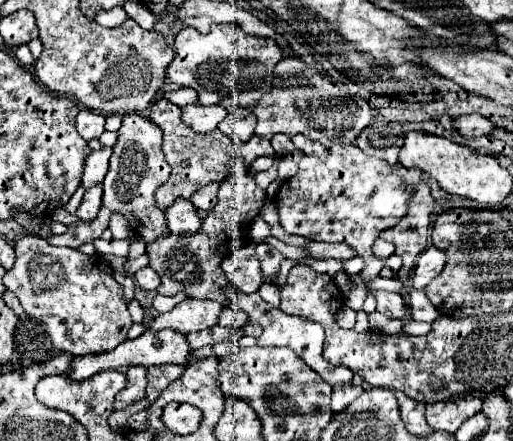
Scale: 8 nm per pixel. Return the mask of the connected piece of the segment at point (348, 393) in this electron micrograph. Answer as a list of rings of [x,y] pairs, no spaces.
[[[337,384],[333,386],[333,396],[331,396],[331,410],[339,412],[343,410],[349,402],[353,402],[359,394],[363,392],[361,386],[353,386],[353,384]]]

